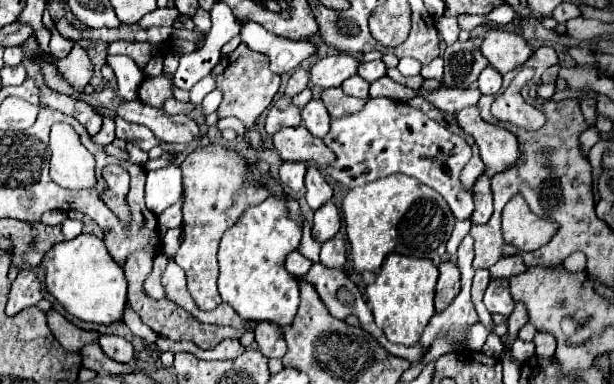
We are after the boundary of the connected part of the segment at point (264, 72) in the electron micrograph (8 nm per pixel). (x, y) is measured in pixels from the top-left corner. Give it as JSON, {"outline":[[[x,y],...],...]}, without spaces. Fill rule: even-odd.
{"outline":[[[244,43],[232,53],[226,55],[220,65],[216,65],[216,69],[212,71],[212,77],[216,79],[218,89],[224,93],[224,101],[218,107],[218,117],[238,117],[246,127],[252,127],[254,121],[260,117],[260,113],[272,103],[272,97],[276,95],[278,87],[280,87],[280,77],[274,75],[268,69],[270,61],[266,55],[262,53],[254,53],[252,49],[248,49]]]}

